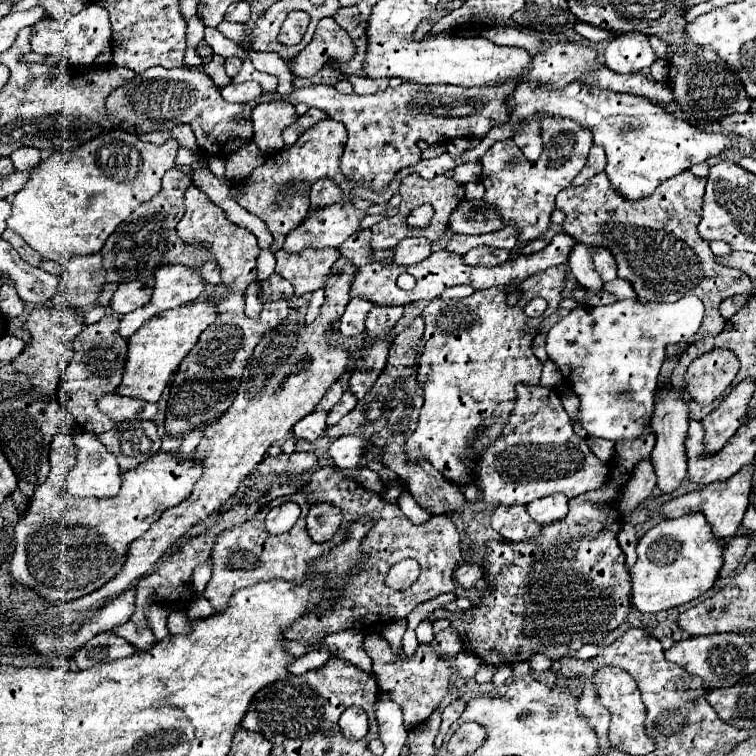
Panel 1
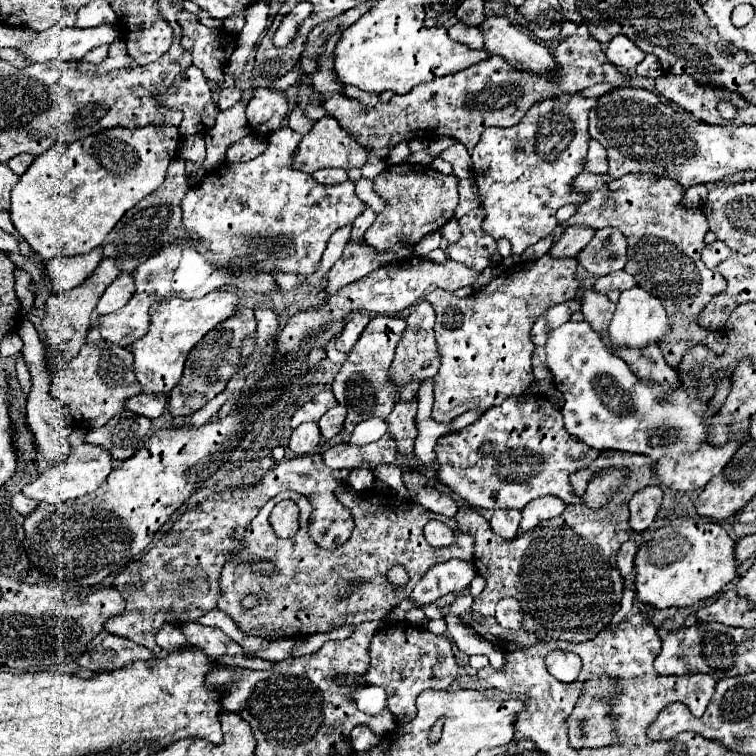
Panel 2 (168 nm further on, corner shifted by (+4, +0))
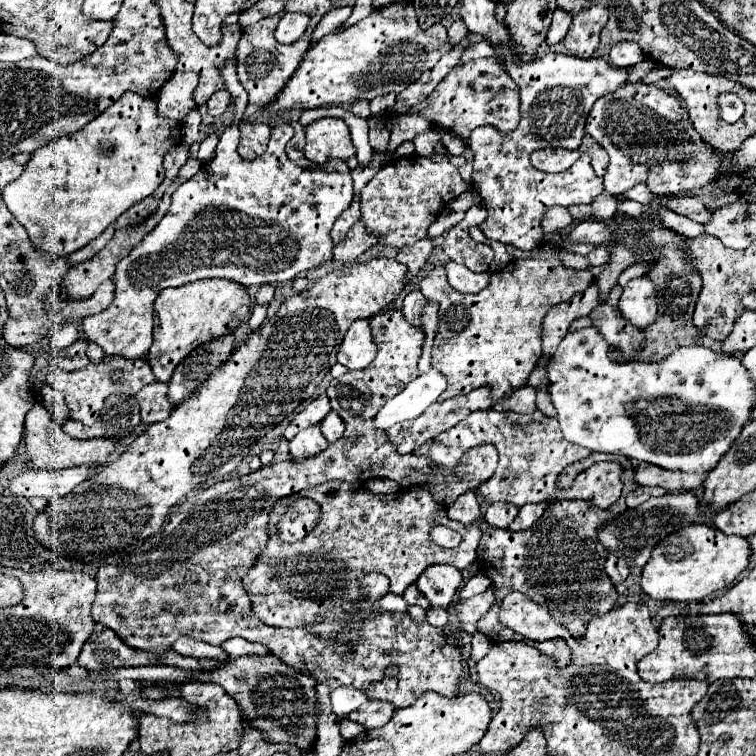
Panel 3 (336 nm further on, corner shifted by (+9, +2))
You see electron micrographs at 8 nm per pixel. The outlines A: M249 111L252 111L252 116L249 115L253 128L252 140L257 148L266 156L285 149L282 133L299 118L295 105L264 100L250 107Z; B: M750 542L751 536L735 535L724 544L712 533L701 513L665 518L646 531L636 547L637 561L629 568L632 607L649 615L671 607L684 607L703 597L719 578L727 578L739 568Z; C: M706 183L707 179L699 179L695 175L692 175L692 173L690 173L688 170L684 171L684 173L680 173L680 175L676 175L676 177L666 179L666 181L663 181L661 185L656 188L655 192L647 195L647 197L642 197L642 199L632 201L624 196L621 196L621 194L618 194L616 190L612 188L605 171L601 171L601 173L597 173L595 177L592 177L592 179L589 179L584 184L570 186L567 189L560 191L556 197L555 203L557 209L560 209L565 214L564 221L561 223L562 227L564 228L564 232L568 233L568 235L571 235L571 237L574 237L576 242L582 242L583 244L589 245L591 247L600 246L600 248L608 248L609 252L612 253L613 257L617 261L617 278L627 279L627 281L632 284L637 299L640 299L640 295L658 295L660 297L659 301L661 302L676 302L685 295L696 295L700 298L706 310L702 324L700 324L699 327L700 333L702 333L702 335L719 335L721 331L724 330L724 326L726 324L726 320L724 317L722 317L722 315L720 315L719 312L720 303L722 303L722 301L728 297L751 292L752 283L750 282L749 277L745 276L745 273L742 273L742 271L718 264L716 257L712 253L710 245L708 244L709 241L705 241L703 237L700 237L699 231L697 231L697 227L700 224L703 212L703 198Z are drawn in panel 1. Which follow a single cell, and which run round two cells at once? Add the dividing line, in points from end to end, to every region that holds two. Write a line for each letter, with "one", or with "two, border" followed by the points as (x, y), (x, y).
A: one
B: two, border (724, 544), (722, 551), (723, 564), (719, 570), (719, 577)
C: one

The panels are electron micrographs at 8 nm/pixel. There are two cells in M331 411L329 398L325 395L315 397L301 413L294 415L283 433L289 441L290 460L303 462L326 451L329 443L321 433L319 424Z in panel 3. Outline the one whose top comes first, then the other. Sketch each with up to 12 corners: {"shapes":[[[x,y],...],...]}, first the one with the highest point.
{"shapes":[[[326,395],[315,397],[294,415],[283,433],[291,441],[319,425],[331,411]],[[319,425],[289,441],[293,462],[326,451],[329,443]]]}

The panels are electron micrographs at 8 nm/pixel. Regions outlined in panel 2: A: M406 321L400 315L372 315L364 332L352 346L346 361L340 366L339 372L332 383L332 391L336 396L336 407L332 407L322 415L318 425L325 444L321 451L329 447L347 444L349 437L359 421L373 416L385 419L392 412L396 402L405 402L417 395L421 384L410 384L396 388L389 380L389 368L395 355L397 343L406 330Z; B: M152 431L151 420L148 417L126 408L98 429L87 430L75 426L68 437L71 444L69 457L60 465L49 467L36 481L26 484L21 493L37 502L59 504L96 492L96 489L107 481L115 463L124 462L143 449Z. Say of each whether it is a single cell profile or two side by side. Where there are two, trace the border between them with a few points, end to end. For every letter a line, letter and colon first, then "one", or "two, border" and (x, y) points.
A: two, border (339, 404), (342, 403), (346, 407), (346, 415), (342, 427), (336, 434), (324, 440)
B: two, border (89, 430), (84, 438), (90, 443), (99, 444), (112, 457), (114, 463)

